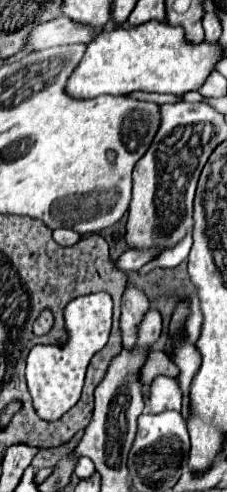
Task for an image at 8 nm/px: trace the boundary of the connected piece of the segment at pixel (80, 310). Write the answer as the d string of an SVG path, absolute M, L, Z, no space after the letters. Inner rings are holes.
M91 293L79 299L73 299L67 307L65 307L65 325L67 325L67 333L69 333L69 341L59 347L59 345L37 345L35 349L29 351L27 357L27 385L33 397L33 407L37 411L37 415L45 421L57 421L63 413L67 413L81 397L81 387L84 386L85 369L91 361L91 357L107 343L109 339L109 331L111 331L111 309L113 309L113 301L111 295L107 293Z

